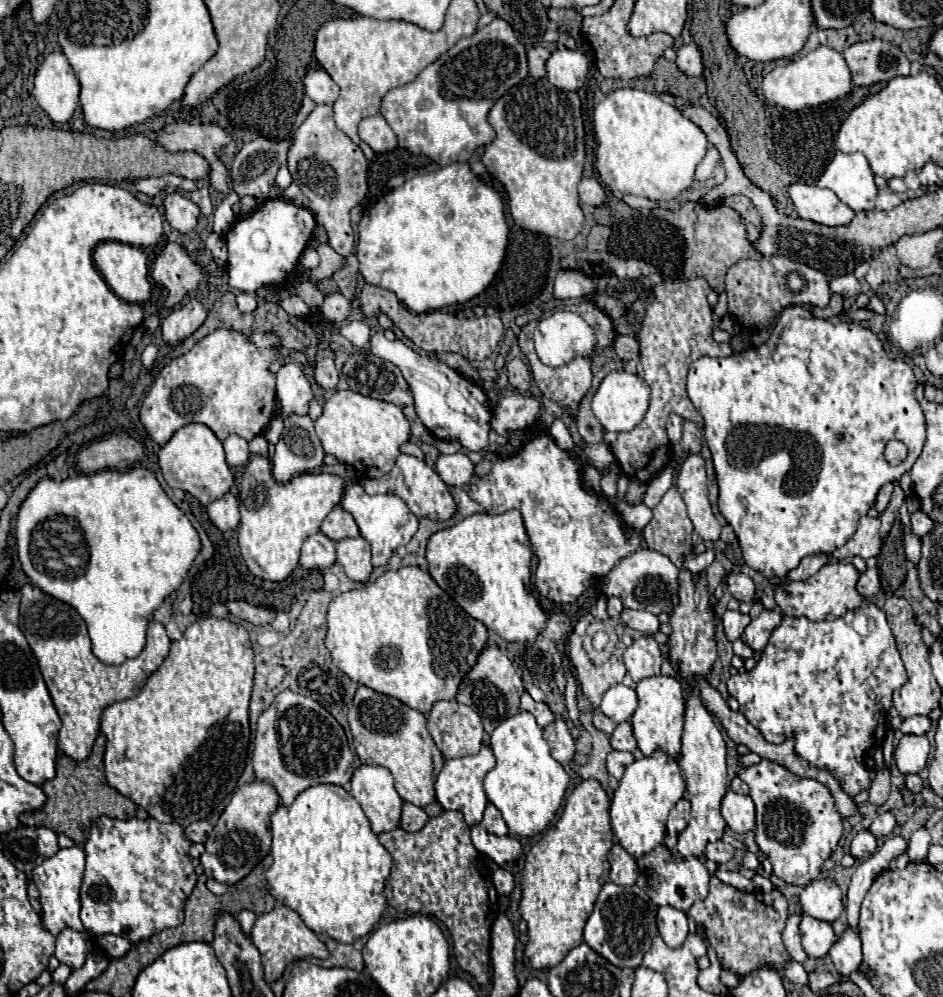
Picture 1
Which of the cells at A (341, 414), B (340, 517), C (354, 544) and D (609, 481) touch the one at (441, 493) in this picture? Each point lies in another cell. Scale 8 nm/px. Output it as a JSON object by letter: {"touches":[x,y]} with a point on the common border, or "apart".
{"A":{"touches":[385,473]},"B":"apart","C":"apart","D":"apart"}

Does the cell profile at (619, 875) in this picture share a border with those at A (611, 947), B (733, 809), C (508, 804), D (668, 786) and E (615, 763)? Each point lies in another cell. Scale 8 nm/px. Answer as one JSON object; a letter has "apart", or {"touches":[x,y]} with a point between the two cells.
{"A":{"touches":[619,884]},"B":"apart","C":"apart","D":{"touches":[624,848]},"E":"apart"}

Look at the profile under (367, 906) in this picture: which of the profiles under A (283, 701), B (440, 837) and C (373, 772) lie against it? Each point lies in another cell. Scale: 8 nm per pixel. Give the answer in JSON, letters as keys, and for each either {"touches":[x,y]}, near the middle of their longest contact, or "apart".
{"A":{"touches":[307,788]},"B":{"touches":[390,869]},"C":{"touches":[363,812]}}

